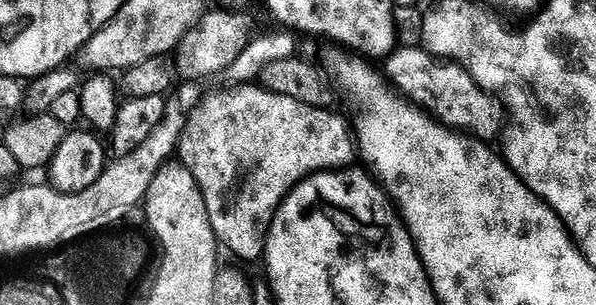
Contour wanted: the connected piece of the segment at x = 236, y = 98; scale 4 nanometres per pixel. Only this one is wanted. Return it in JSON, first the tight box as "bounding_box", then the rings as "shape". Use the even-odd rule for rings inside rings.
{"bounding_box":[176,86,355,261],"shape":[[[229,86],[226,92],[217,92],[214,96],[209,96],[197,109],[188,113],[185,121],[185,128],[181,132],[181,140],[177,143],[176,155],[179,157],[180,163],[191,172],[195,178],[195,182],[199,186],[199,190],[205,199],[207,206],[207,214],[211,218],[211,226],[213,232],[217,235],[217,243],[222,249],[225,248],[233,256],[238,256],[241,260],[257,260],[260,261],[265,255],[265,238],[269,234],[269,227],[275,218],[275,214],[279,210],[282,202],[293,193],[294,188],[298,184],[302,184],[309,176],[315,176],[318,172],[331,172],[334,170],[344,169],[355,160],[355,142],[351,137],[351,132],[345,129],[343,121],[339,120],[333,113],[328,112],[325,108],[316,108],[315,105],[309,104],[308,99],[296,100],[295,98],[287,98],[283,94],[275,94],[269,92],[266,88],[260,86]]]}

